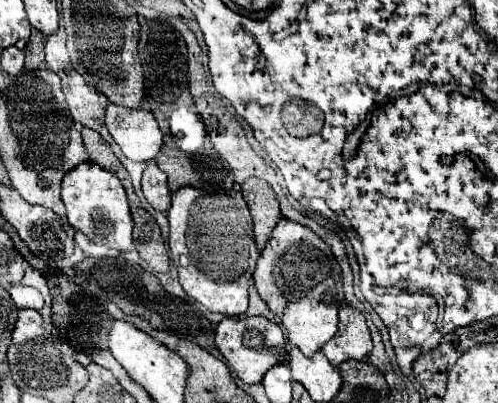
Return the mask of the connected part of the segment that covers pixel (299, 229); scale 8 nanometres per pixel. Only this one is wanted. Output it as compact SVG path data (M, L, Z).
M283 218L257 260L253 280L271 312L281 318L289 342L305 356L313 356L335 336L339 322L337 314L343 304L341 268L331 248L315 232Z

